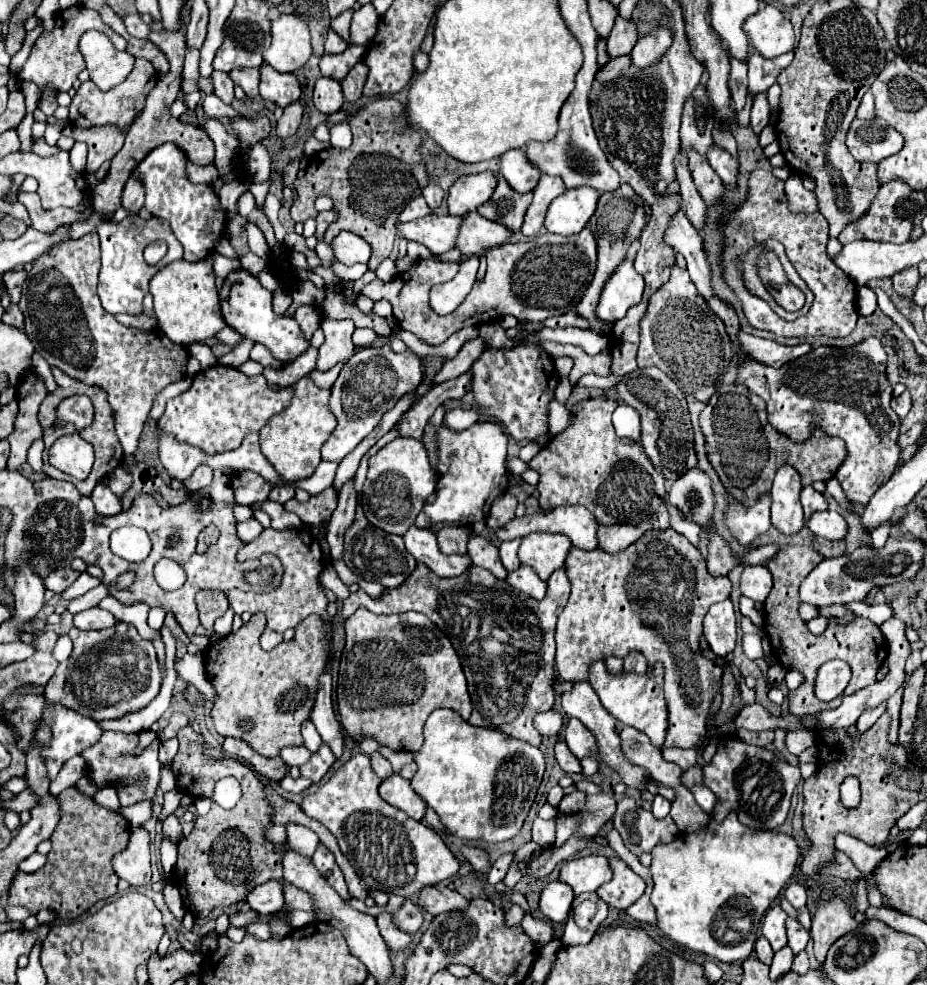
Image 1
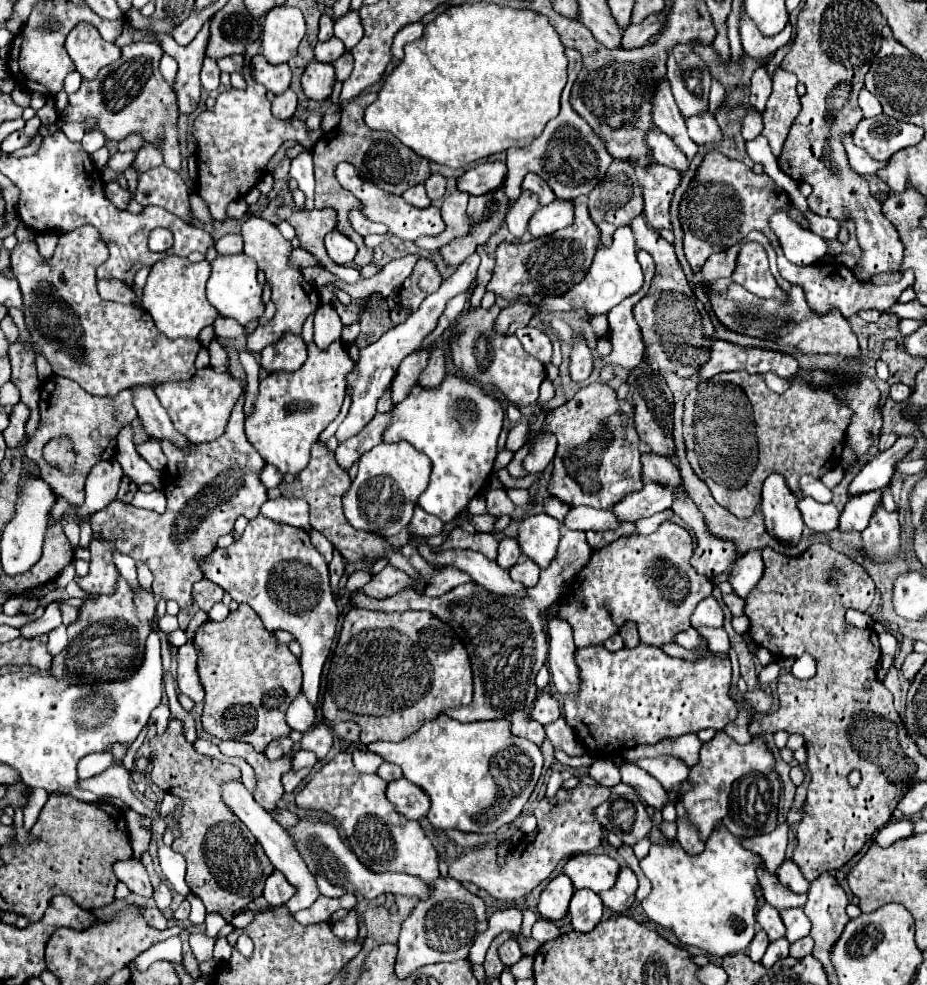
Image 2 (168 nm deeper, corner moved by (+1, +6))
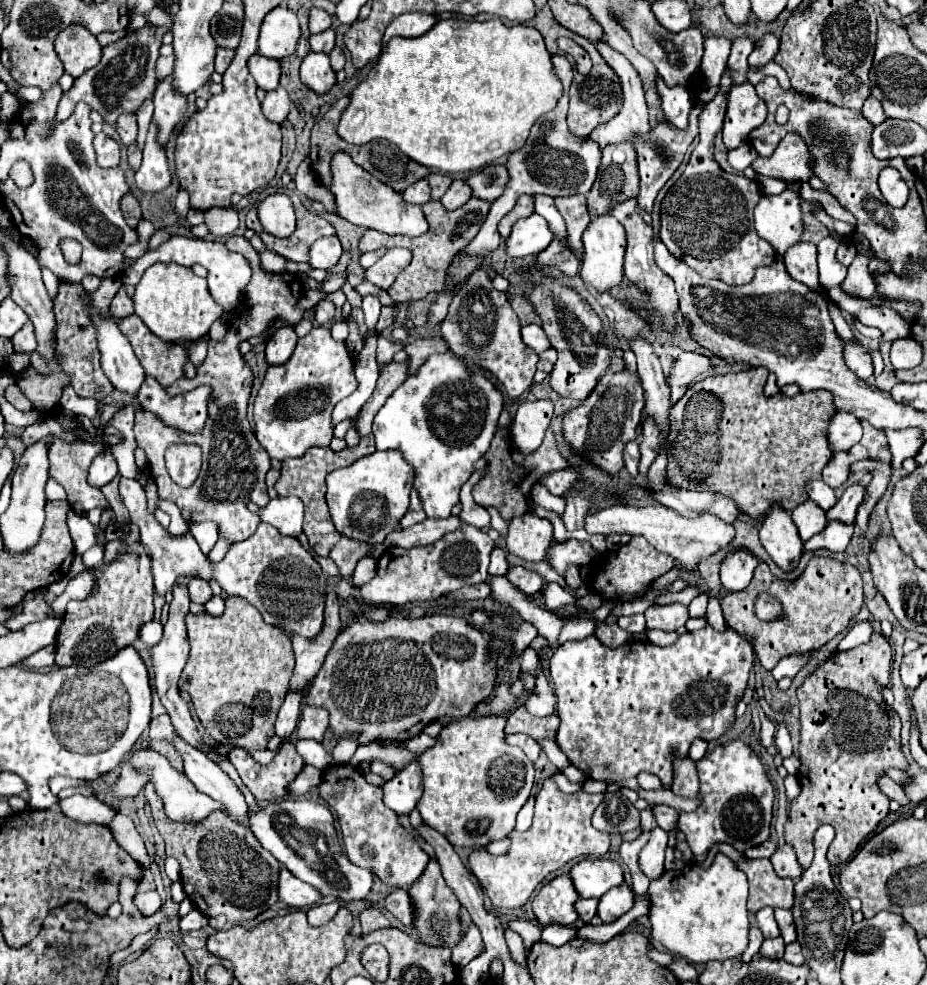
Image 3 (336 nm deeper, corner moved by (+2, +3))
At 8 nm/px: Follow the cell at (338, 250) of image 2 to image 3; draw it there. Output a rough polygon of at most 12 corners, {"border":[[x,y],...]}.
{"border":[[336,236],[310,246],[310,268],[330,270],[342,256]]}

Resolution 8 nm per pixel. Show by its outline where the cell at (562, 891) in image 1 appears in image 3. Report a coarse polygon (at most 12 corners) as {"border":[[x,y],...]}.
{"border":[[570,876],[540,888],[532,910],[542,926],[576,922]]}

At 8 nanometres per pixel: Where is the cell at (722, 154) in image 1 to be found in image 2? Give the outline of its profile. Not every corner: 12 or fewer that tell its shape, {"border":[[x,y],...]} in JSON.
{"border":[[711,113],[689,117],[689,137],[697,145],[723,141]]}

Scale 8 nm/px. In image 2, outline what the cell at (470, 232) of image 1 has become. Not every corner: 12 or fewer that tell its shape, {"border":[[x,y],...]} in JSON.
{"border":[[455,191],[441,207],[447,229],[415,245],[433,251],[471,233],[469,195]]}

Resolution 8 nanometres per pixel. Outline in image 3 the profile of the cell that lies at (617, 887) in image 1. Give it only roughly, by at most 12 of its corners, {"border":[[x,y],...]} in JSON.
{"border":[[622,884],[600,898],[604,924],[618,920],[634,906],[634,892]]}

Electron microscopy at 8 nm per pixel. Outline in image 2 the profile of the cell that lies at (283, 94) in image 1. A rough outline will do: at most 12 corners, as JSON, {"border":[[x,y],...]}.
{"border":[[257,53],[251,59],[251,77],[271,93],[291,87],[287,63],[271,65]]}

